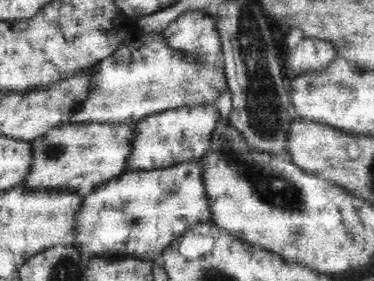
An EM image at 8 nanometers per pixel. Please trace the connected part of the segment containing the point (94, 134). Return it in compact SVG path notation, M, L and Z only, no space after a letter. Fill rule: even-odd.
M68 122L32 142L32 168L24 185L88 196L98 185L120 176L134 144L134 124L72 124Z

